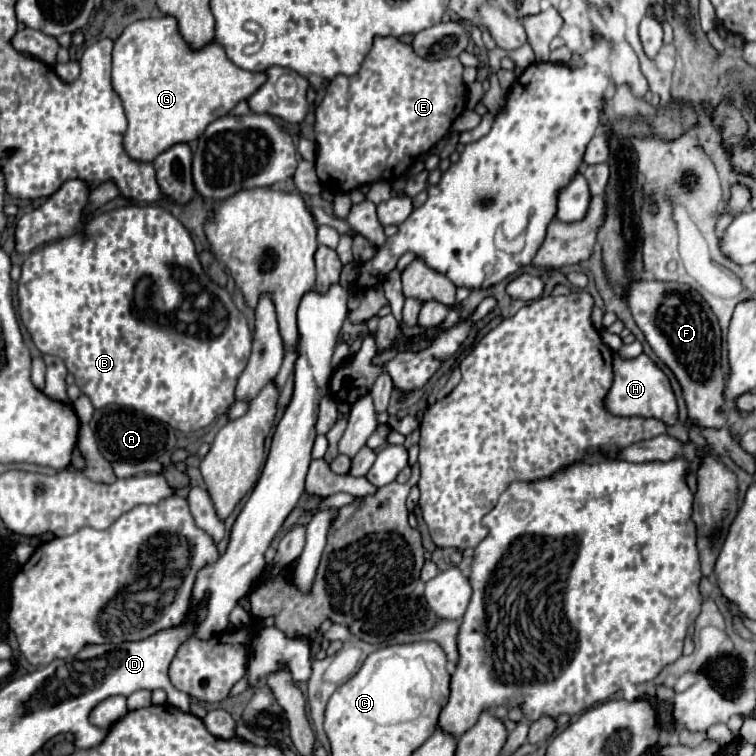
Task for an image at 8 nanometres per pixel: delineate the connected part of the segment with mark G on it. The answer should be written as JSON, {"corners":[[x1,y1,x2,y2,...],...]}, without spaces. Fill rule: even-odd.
{"corners":[[173,16,133,22,123,30,113,46,111,86,123,102,123,110,129,122,123,136,123,148,129,158,137,162,153,162,163,150,169,150,173,144,197,140,213,120,229,114,237,102,247,100,263,82,263,72,249,72,235,66,225,56,223,46,219,46,217,42,193,52,177,32,177,20]]}

